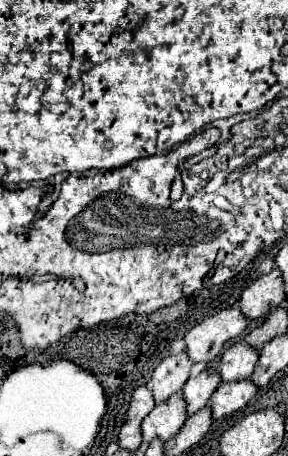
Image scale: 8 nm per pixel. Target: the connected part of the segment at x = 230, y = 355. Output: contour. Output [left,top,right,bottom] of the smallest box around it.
[220,342,258,382]

